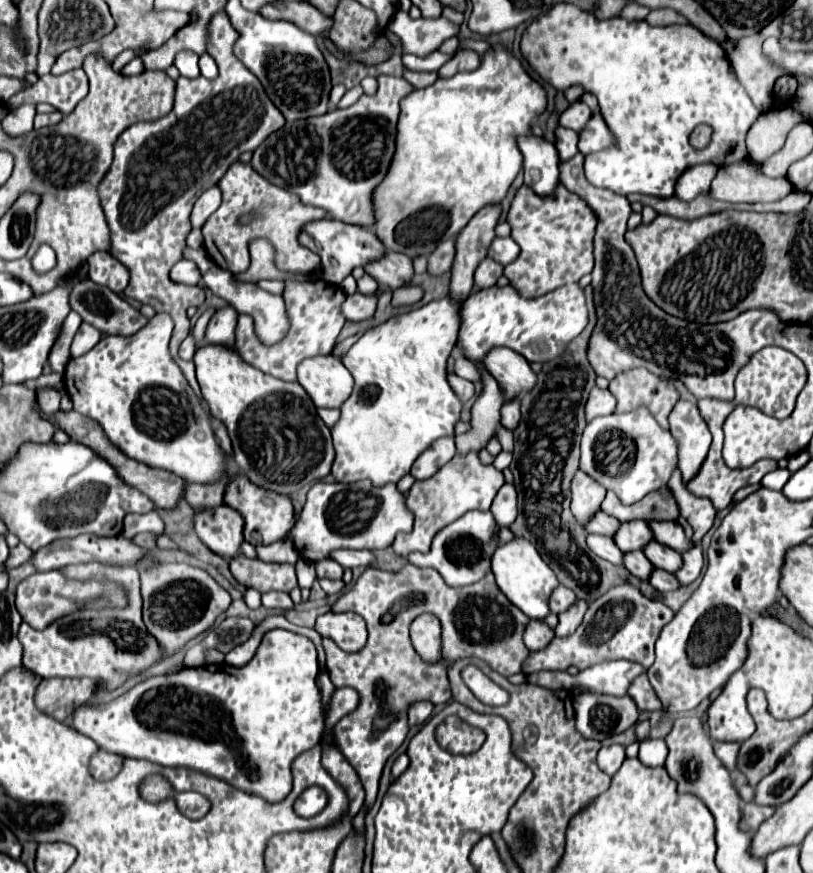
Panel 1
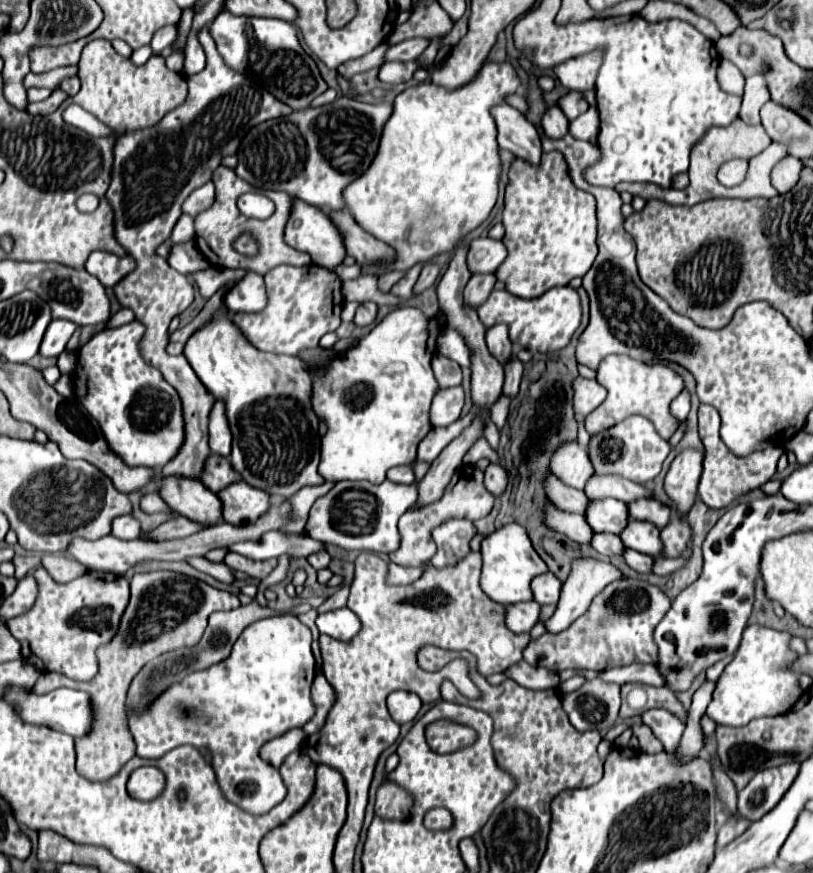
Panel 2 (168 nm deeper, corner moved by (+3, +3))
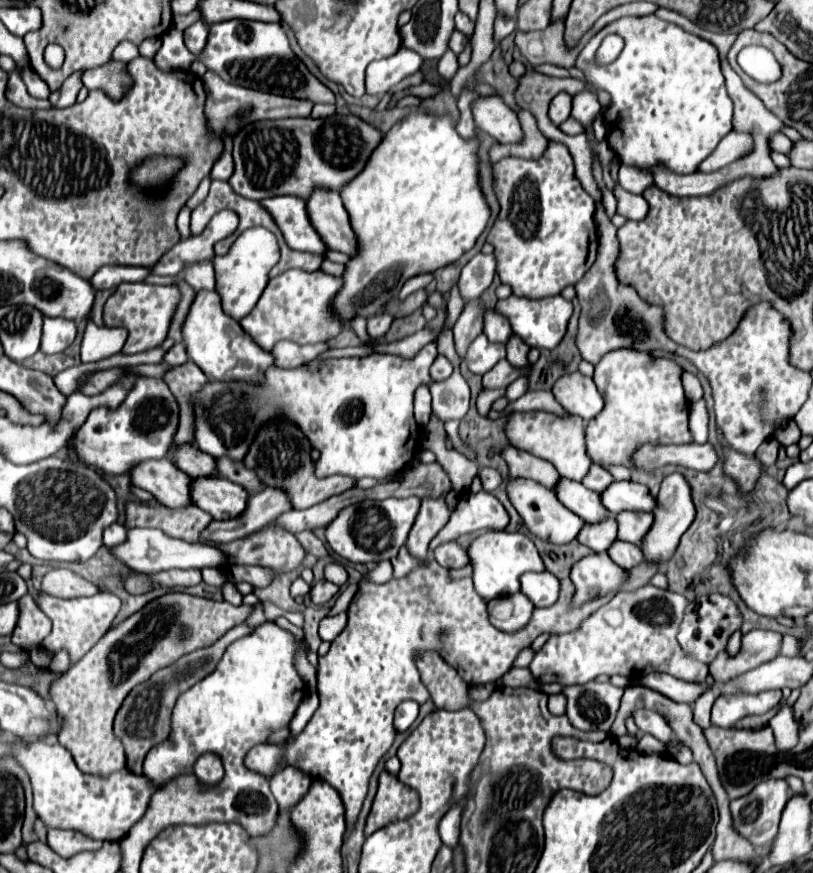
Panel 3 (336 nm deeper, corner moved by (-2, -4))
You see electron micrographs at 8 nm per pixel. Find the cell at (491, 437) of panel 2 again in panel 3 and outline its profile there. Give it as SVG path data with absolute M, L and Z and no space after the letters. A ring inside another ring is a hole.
M506 388L494 389L491 391L482 389L476 400L476 407L479 414L481 414L483 417L488 417L488 413L491 409L493 402L496 399L505 396L505 393Z

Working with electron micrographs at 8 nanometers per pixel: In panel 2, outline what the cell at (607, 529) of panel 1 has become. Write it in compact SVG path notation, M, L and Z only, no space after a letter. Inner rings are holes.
M553 473L547 475L545 481L545 491L551 503L555 503L559 509L563 511L571 511L571 513L579 513L583 515L583 509L587 507L587 495L575 487L565 485L559 477L555 477Z

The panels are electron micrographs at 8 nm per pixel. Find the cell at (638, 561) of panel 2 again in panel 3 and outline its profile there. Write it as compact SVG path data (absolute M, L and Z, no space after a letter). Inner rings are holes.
M616 540L612 544L612 548L608 550L608 556L624 570L630 570L630 568L634 568L634 566L644 562L644 552L638 546L622 542L622 540Z

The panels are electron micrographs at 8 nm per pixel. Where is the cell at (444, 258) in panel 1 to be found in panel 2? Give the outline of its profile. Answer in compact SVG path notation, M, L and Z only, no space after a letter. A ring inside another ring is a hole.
M425 263L423 271L421 271L421 275L419 275L419 279L417 279L415 287L413 287L413 295L419 295L419 293L423 293L425 289L429 289L429 287L435 283L435 279L437 279L437 275L439 275L439 269L441 269L439 265Z

